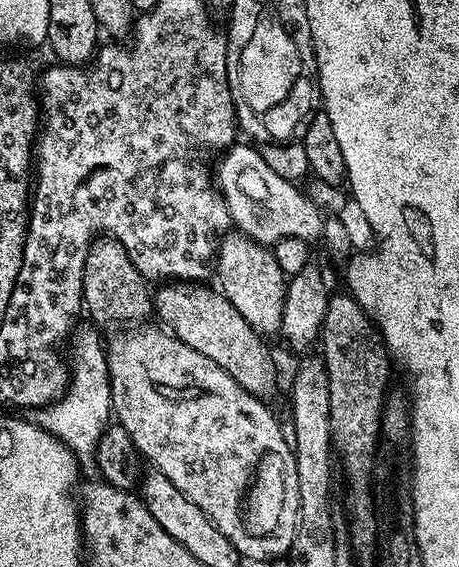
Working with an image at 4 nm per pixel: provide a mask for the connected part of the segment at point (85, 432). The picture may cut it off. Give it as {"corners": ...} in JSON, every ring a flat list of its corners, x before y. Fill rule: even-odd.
{"corners":[[85,336,85,344,82,348,76,349,77,364,75,360,75,371,71,376,71,385,68,392,57,401,38,411,35,416,35,423,45,431,57,435,69,448,78,454,84,452,92,453,101,443,102,436,105,435,106,428,111,423,111,413,113,412,113,397,109,386,109,362,106,349,101,349,102,337]]}

